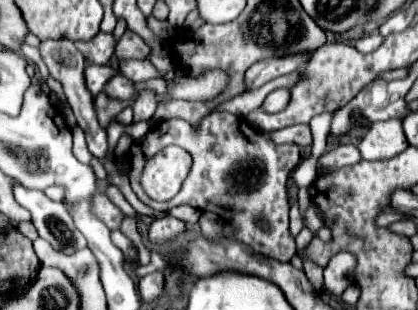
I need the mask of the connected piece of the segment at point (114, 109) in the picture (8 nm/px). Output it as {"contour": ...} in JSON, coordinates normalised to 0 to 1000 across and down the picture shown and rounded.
{"contour":[[[249,300],[234,306],[225,319],[225,332],[230,332],[230,358],[234,358],[234,384],[239,384],[244,410],[258,403],[258,390],[268,384],[268,371],[282,371],[297,345],[306,345],[306,332],[282,332],[273,319],[258,319]]]}

